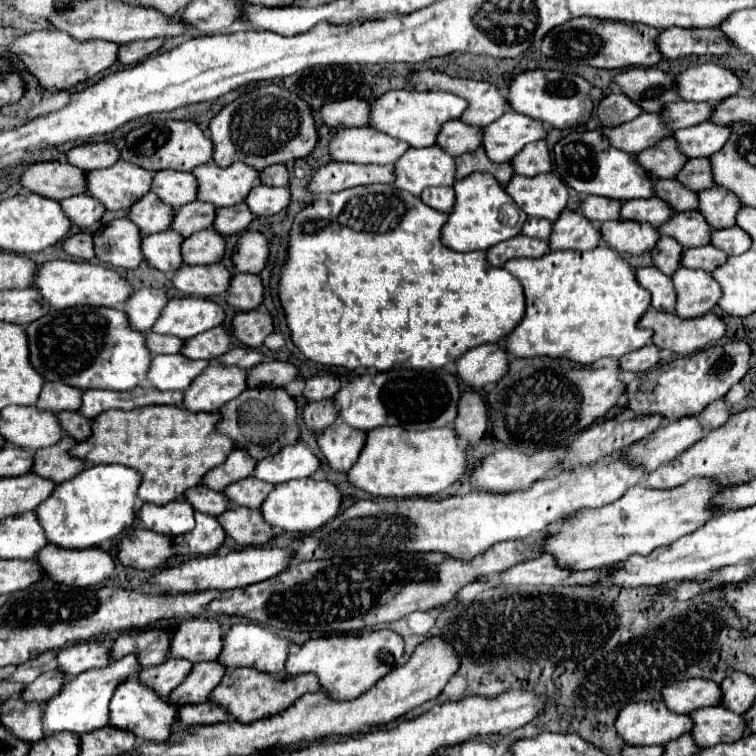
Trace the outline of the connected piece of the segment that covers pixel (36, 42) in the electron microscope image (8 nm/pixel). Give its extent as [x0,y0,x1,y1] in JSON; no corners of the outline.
[8,30,118,90]

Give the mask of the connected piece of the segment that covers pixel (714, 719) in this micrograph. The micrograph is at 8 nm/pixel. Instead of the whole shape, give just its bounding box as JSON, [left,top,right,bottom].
[690,704,748,748]

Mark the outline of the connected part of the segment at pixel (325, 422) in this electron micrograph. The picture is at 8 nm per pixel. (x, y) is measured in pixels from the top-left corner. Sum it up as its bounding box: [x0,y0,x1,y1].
[304,398,338,432]

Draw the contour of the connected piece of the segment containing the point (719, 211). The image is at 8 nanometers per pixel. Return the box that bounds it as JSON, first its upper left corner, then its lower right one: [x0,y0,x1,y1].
[698,186,742,228]

